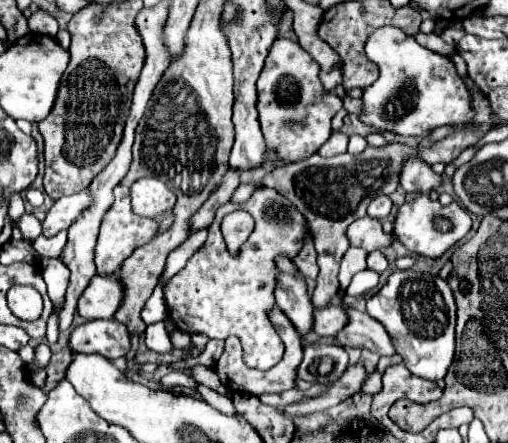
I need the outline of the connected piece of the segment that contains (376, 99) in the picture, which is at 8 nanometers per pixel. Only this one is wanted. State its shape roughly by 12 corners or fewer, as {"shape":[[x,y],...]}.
{"shape":[[373,31],[361,123],[405,137],[473,117],[447,55]]}

